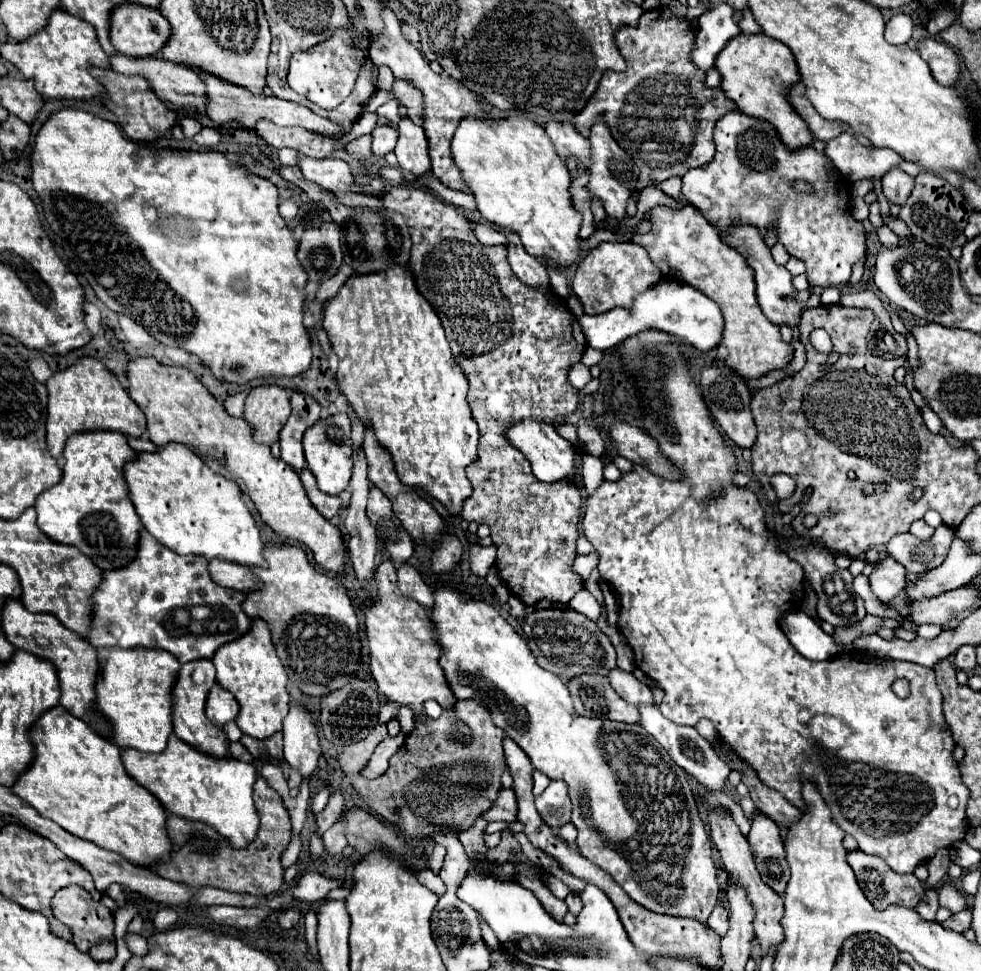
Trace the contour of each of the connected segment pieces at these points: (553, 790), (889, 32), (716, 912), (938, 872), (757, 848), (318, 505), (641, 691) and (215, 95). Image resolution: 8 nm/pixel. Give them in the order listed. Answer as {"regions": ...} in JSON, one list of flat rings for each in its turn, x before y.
{"regions":[[[551,781,551,785,539,797,535,797,535,805,541,819,551,829,571,821,571,799,567,793,567,783,563,781]],[[897,13,885,27,885,39,893,45,905,45,913,33,913,19,905,13]],[[717,905,711,913,711,917,707,919,707,925,719,935,723,937,729,929,729,913,727,913,727,907,725,905]],[[941,851,935,859,930,859,926,863,929,876,926,880,927,889,939,889,939,884,942,879,945,877,950,865,950,859,945,854,945,851]],[[755,815,751,819,751,833,747,841,753,849,755,863,763,881,775,893,783,895,789,881,789,867,785,861,783,837,777,823,765,815]],[[303,469,299,477,301,477,301,481,303,481,303,487,305,487,307,497,309,497,309,501,313,503,313,507,315,507,325,519,333,519,333,517,339,513,339,509,341,509,341,499,339,499,339,497,331,497,331,495,327,495,327,493,321,493,321,491,317,489,315,477,313,477,313,473,311,473,309,469]],[[613,669,609,673,609,681,611,681,613,689,619,693,619,697,623,697,627,703,633,703,633,705,655,705,651,689,647,685,639,683,633,677,633,673,625,673,621,669]],[[199,71,199,77,207,85,207,97,209,97,207,115,217,125,241,123,245,129,251,131,251,129,255,129,259,119,267,119,267,121,273,121,275,125,287,125,287,127,297,125,297,127,309,129,311,133,317,133,317,135,323,135,323,137,329,137,329,139,335,139,335,141,343,139,343,129,339,129,339,125,335,125,333,121,329,121,325,117,319,117,309,107,303,107,303,105,297,105,297,103,291,103,291,101,283,101,283,99,277,99,277,97,267,97,267,95,257,97,251,91,247,91,243,87,237,87,237,85,231,85,227,81,221,81,219,77,213,77,209,73]]]}

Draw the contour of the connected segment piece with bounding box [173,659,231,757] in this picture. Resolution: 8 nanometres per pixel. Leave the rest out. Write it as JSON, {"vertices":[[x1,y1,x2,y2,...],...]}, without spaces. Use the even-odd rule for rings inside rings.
{"vertices":[[199,659,199,661,191,661,185,663,179,671,179,681,173,687,173,725,175,725,175,735,185,741,187,745,197,747,201,753,207,753,211,757,231,757,229,751,229,739,223,739,223,727,221,725,213,725,211,721,207,721,205,717,205,699,207,699,207,691,215,685,215,667,209,659],[195,671,203,671,205,679,203,681,195,681,193,673]]}

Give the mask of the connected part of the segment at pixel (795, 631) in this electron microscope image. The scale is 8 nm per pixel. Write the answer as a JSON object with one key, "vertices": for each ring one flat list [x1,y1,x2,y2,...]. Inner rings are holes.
{"vertices":[[805,611,785,613,779,619,779,625,791,645,811,661,825,661,837,653,833,637,829,637]]}

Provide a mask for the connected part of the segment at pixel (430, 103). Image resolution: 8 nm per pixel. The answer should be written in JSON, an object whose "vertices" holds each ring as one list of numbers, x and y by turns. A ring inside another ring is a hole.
{"vertices":[[389,7,383,9,383,21,385,21,385,33,383,33,383,37,379,37,379,41,375,41,371,45,371,51,369,51,373,65,377,65,377,67,387,65,393,71,395,79,405,79,405,81,413,83,415,87,419,87,419,91,423,93,423,101,425,101,423,129,425,129,425,137,429,141,429,157,431,157,433,173,449,189,471,193,471,189,467,189,467,185,463,185,463,177,461,177,457,165,453,163,449,147,451,147,453,133,455,133,459,121,463,121,463,117,489,119,489,115,483,111,477,95,471,93,465,85,461,85,459,81,455,81,451,77,441,77,429,69,429,63,425,61,423,53,403,37,399,19,395,17,395,13]]}

